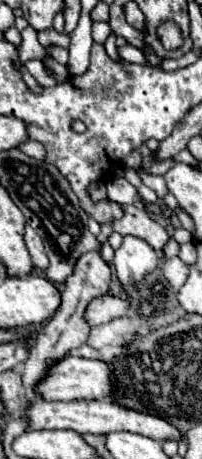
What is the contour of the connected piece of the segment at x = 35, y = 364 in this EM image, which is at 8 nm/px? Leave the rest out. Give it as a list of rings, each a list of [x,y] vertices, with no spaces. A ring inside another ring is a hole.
[[[87,252],[87,254],[83,254],[75,262],[73,274],[63,284],[63,302],[61,302],[61,308],[55,312],[53,318],[49,318],[49,322],[43,328],[39,328],[39,336],[35,338],[31,354],[25,360],[25,364],[23,364],[23,386],[25,386],[27,404],[31,400],[39,398],[39,396],[35,396],[35,392],[31,392],[31,384],[35,384],[35,380],[39,380],[39,376],[43,376],[43,368],[47,368],[47,364],[55,364],[55,360],[61,360],[63,356],[67,356],[69,350],[79,348],[81,344],[87,342],[91,326],[87,324],[87,320],[83,320],[83,312],[87,310],[87,304],[95,296],[107,294],[109,288],[111,288],[111,284],[113,284],[113,272],[111,272],[109,264],[103,262],[101,254]]]

